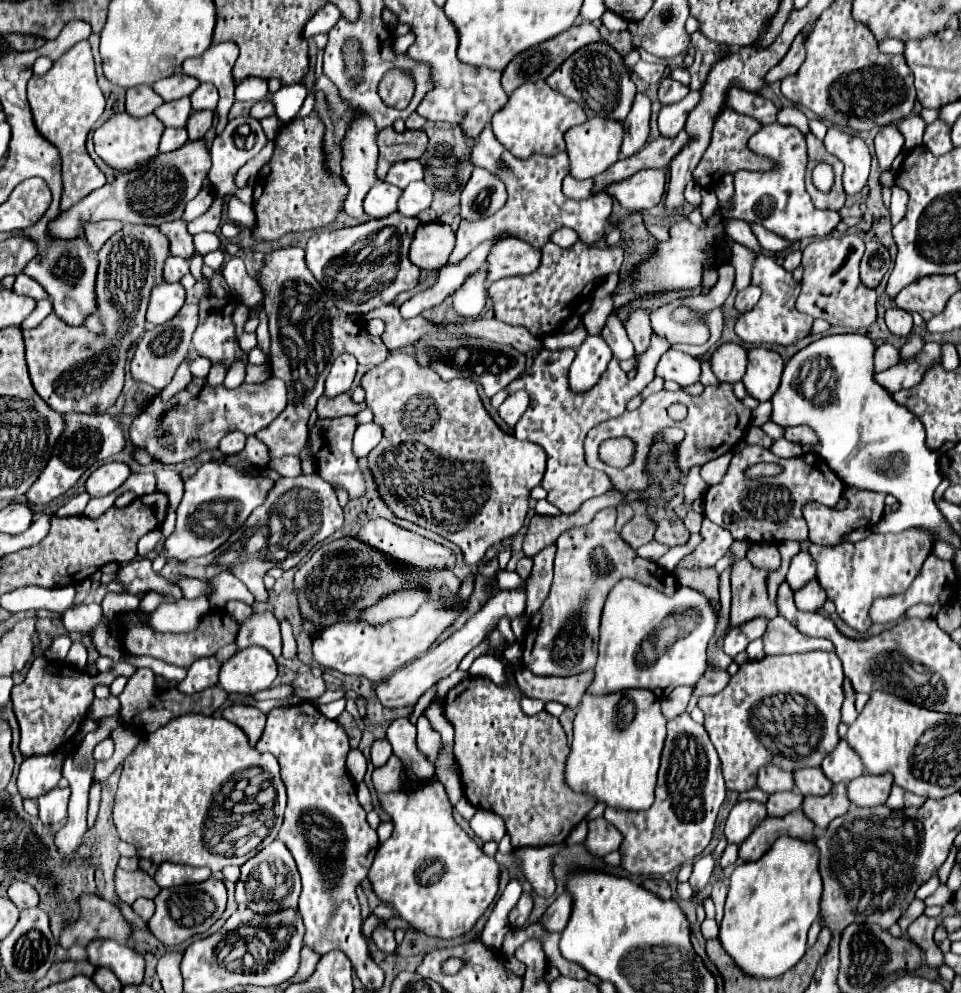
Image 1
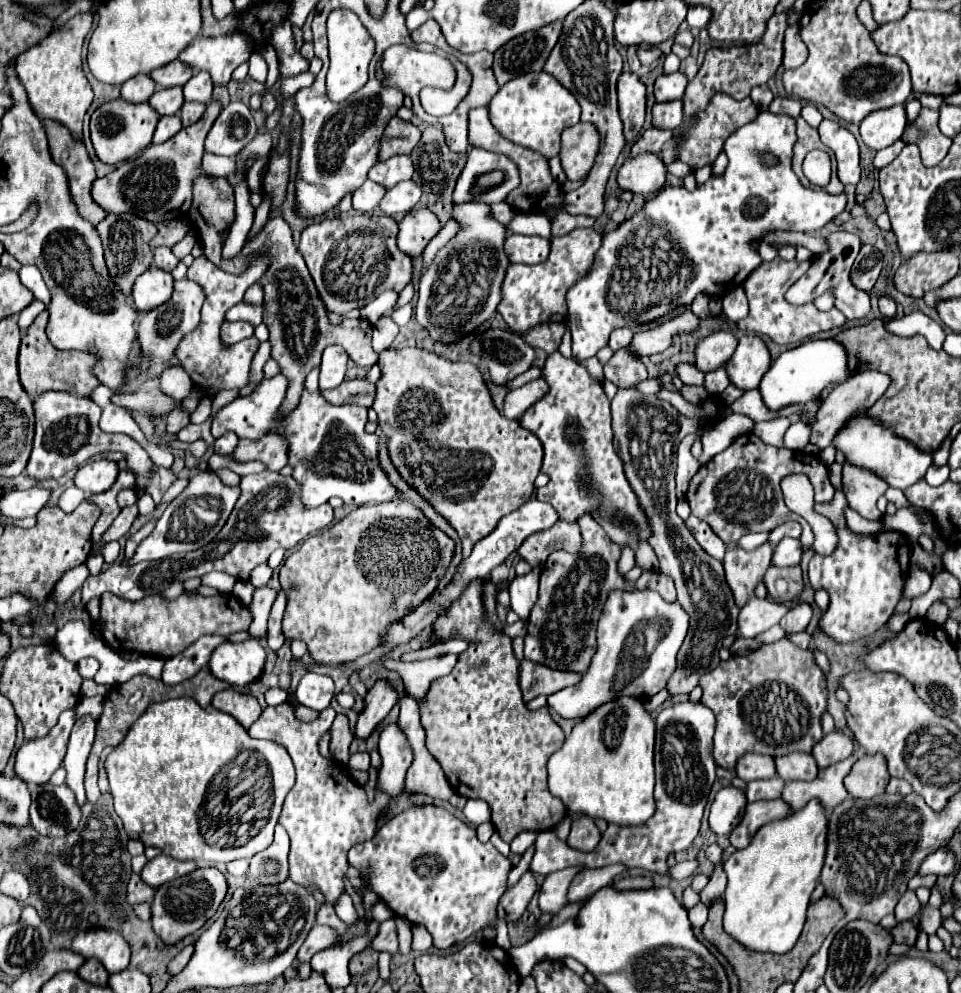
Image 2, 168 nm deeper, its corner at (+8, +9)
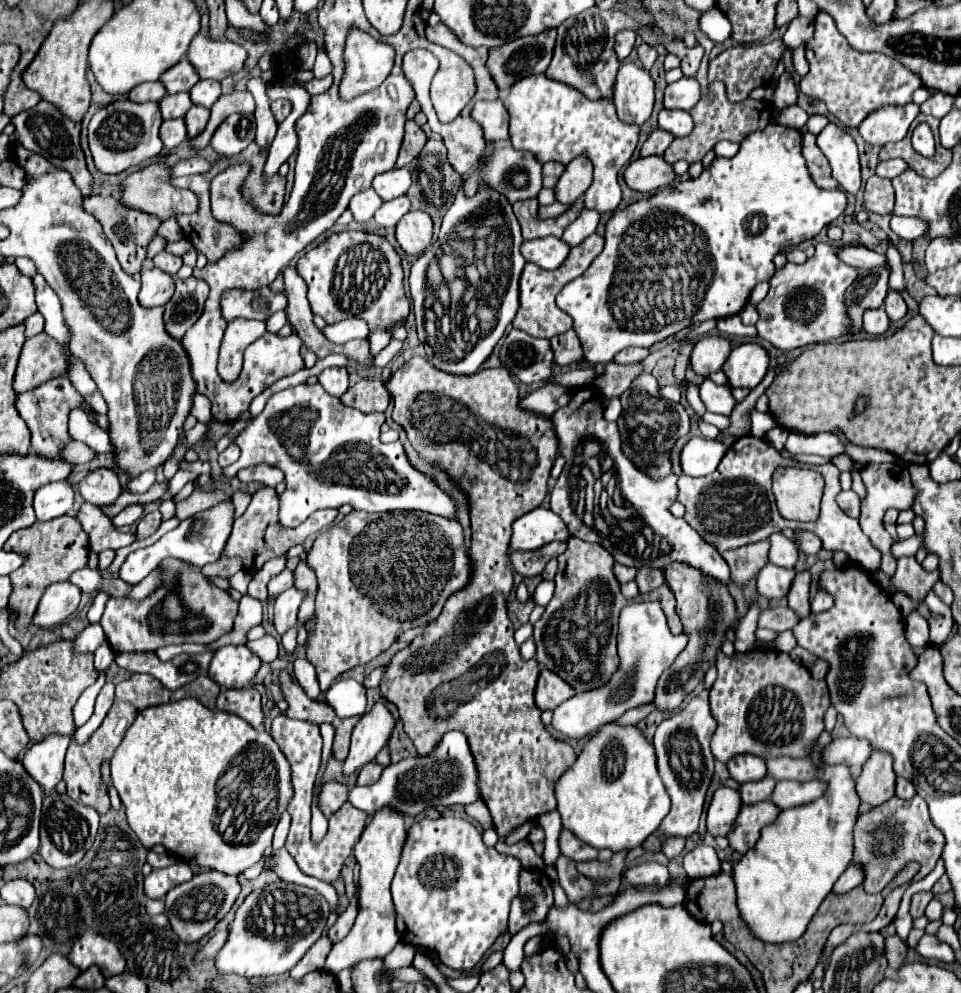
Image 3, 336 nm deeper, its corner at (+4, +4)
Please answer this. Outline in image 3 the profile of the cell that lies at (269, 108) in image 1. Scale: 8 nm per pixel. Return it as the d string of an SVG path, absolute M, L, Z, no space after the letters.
M274 100L272 102L272 112L276 116L276 122L282 122L292 112L292 102L290 100Z

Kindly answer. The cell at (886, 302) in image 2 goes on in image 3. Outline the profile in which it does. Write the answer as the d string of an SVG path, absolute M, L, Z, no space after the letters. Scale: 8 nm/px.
M888 290L888 296L884 300L884 310L886 310L886 314L888 314L888 318L892 322L904 318L904 314L906 314L906 302L904 302L902 294L898 294L896 290Z

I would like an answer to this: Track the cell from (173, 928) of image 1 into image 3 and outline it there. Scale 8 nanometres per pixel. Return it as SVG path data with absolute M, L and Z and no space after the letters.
M214 870L202 872L202 874L196 874L190 882L180 884L166 894L166 916L180 940L198 942L206 934L210 934L214 926L228 914L238 894L240 894L238 876L228 876Z

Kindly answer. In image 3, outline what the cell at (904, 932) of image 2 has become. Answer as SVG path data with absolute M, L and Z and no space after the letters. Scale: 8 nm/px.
M898 936L886 938L886 958L888 958L888 966L892 970L898 970L904 964L906 952L908 952L908 946Z

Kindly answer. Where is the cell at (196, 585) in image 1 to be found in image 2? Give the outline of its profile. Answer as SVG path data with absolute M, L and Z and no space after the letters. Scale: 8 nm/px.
M208 573L202 577L202 585L208 585L212 589L218 589L220 593L230 593L234 587L236 579L232 579L226 573Z

